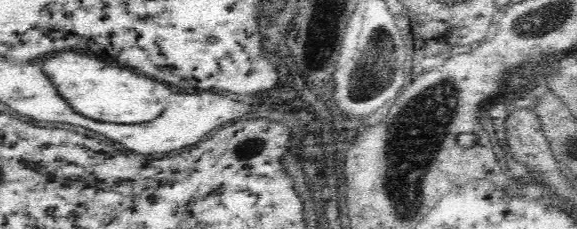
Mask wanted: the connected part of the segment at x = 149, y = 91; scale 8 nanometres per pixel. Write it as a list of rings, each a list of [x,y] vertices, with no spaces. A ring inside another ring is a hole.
[[[63,52],[47,62],[43,62],[41,69],[45,71],[47,79],[59,90],[59,96],[67,100],[67,104],[81,116],[93,118],[99,122],[111,124],[139,124],[155,120],[167,106],[171,96],[171,86],[153,82],[151,78],[141,78],[129,70],[105,66],[103,62],[87,56],[79,56],[75,52]]]

